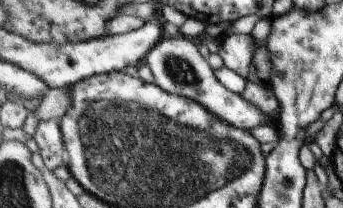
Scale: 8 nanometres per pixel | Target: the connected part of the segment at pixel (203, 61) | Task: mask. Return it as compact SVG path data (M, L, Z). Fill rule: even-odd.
M180 35L178 37L162 37L152 51L143 58L154 76L154 83L158 87L162 87L164 91L168 91L170 95L180 95L180 97L188 97L198 101L218 119L222 119L238 129L251 131L260 127L260 125L268 125L270 117L256 105L252 105L250 101L246 101L239 93L229 91L216 79L214 69L210 67L208 59L202 55L199 45L192 43L190 39Z

